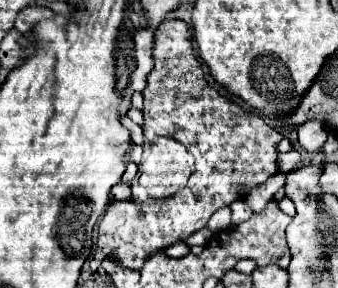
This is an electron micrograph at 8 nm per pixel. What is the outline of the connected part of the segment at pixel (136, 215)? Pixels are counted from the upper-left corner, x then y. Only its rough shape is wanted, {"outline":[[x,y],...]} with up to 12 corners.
{"outline":[[158,28],[144,138],[194,158],[176,194],[112,204],[90,260],[140,268],[278,172],[276,132]]}

